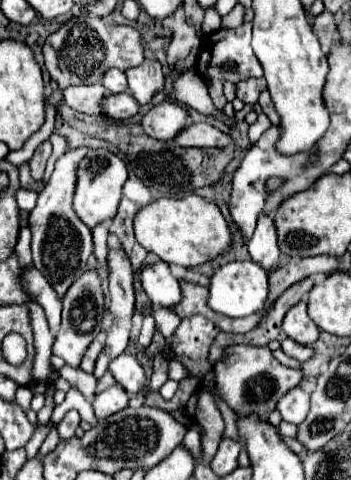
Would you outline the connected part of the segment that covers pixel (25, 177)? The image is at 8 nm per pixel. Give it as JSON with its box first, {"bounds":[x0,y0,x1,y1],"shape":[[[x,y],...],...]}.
{"bounds":[20,165,44,193],"shape":[[[20,165],[20,185],[22,185],[22,189],[30,189],[30,191],[36,191],[36,193],[40,193],[44,189],[42,181],[32,179],[28,165]]]}

